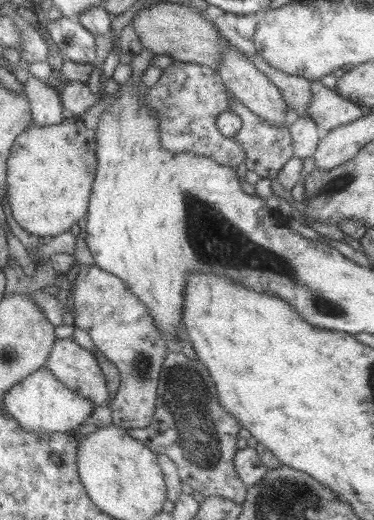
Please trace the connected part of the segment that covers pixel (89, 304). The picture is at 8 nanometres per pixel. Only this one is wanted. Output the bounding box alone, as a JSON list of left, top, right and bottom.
[71,264,169,431]

